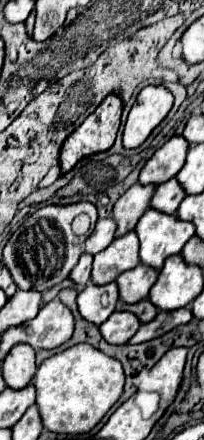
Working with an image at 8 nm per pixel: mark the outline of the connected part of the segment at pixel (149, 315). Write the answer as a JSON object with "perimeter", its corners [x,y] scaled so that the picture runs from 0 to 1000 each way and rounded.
{"perimeter":[[[701,682],[701,686],[662,691],[662,695],[623,695],[623,700],[603,700],[603,705],[623,705],[623,709],[642,705],[642,714],[662,714],[672,727],[691,727],[691,736],[740,732],[740,727],[770,718],[770,700],[750,700],[730,682]]]}

